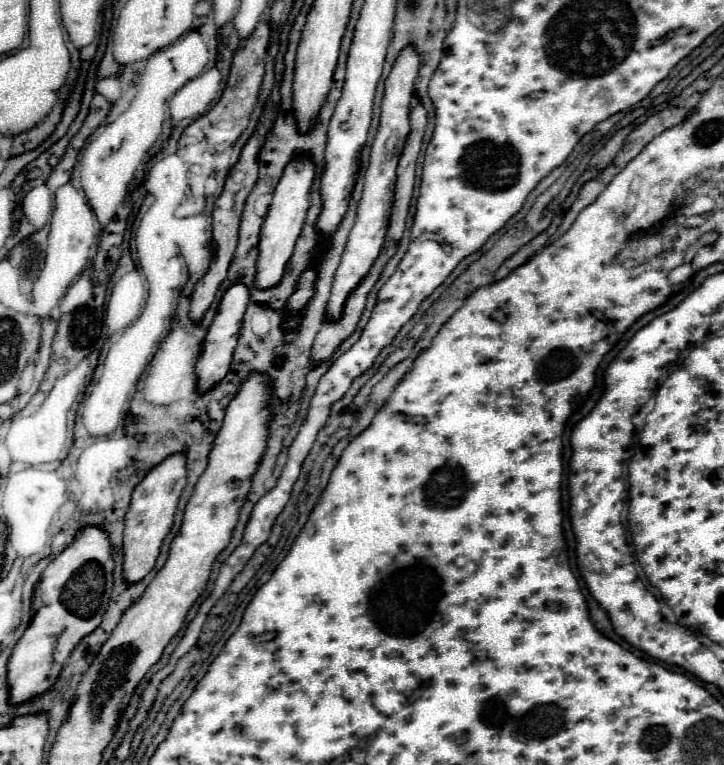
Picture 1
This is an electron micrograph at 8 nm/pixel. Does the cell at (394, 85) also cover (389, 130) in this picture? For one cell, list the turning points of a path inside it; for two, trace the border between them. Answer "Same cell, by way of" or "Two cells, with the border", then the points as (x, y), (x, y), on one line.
Same cell, by way of (389, 109)

